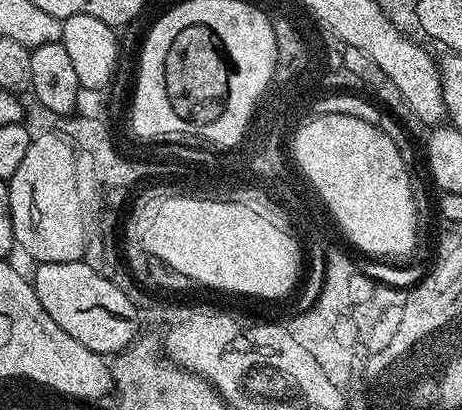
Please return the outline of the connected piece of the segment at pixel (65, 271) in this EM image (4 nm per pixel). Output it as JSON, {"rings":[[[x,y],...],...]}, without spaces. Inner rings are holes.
{"rings":[[[84,260],[70,263],[40,263],[30,278],[38,303],[46,307],[46,315],[82,347],[101,355],[121,353],[138,336],[136,305],[122,293],[111,277],[98,275]]]}

